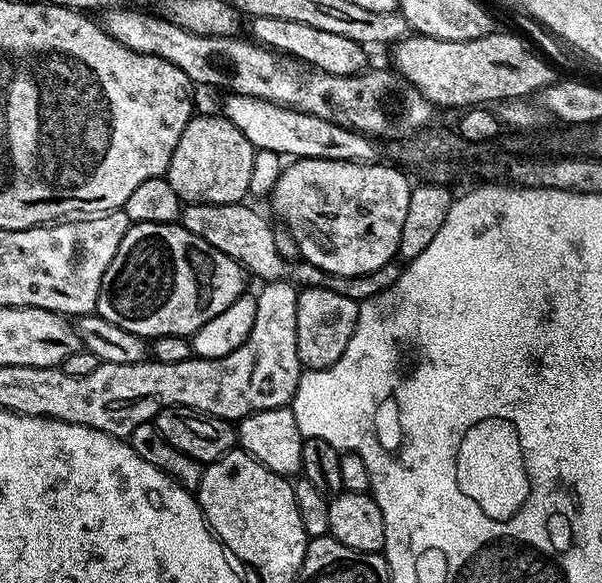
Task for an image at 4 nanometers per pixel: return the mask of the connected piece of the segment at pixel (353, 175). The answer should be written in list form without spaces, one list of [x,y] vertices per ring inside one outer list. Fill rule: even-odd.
[[[296,160],[289,163],[284,169],[284,173],[278,178],[278,182],[272,187],[270,193],[270,201],[272,200],[272,208],[280,215],[283,227],[298,242],[298,250],[301,257],[307,263],[312,264],[315,268],[320,268],[324,272],[333,272],[336,276],[353,276],[354,274],[366,274],[378,270],[382,266],[393,263],[394,257],[397,255],[400,246],[400,235],[402,234],[402,221],[406,219],[406,206],[410,203],[410,194],[413,185],[408,184],[408,180],[396,168],[387,168],[384,162],[373,162],[370,164],[355,164],[349,160]],[[348,228],[348,232],[353,236],[353,240],[340,240],[344,236],[344,231]],[[316,232],[324,240],[336,239],[333,244],[316,244]]]

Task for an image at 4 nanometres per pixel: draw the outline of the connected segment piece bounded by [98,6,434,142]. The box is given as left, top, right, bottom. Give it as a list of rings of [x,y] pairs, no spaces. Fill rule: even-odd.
[[[127,6],[106,8],[99,13],[98,23],[106,34],[110,34],[110,38],[114,38],[114,42],[122,42],[122,46],[138,54],[150,54],[178,66],[178,70],[182,70],[193,85],[225,88],[225,93],[234,96],[253,96],[284,104],[287,108],[309,112],[318,118],[326,118],[326,122],[343,124],[373,138],[390,136],[404,142],[423,133],[427,129],[424,127],[432,120],[433,104],[395,70],[372,66],[355,76],[326,74],[277,54],[251,39],[240,40],[237,35],[194,34],[190,30],[182,30],[182,26],[174,26],[174,22],[165,16],[152,12]]]

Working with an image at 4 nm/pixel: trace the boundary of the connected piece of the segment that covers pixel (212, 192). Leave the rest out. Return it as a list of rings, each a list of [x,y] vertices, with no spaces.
[[[222,114],[216,116],[193,115],[174,154],[168,163],[166,179],[174,186],[174,194],[189,204],[239,204],[249,195],[250,170],[254,170],[257,149]]]

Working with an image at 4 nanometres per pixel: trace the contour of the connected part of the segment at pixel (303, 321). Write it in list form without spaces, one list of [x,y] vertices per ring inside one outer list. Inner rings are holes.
[[[305,287],[298,298],[298,330],[296,331],[298,334],[298,358],[301,365],[308,370],[323,370],[334,366],[334,362],[338,362],[338,358],[342,358],[342,354],[354,334],[359,313],[360,305],[357,301],[346,298],[342,294],[334,294],[334,290]]]

